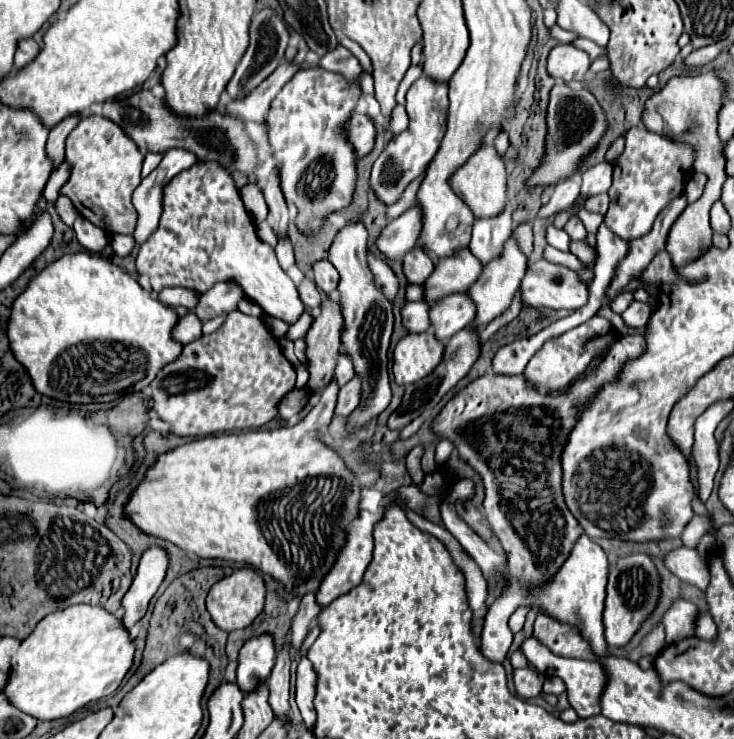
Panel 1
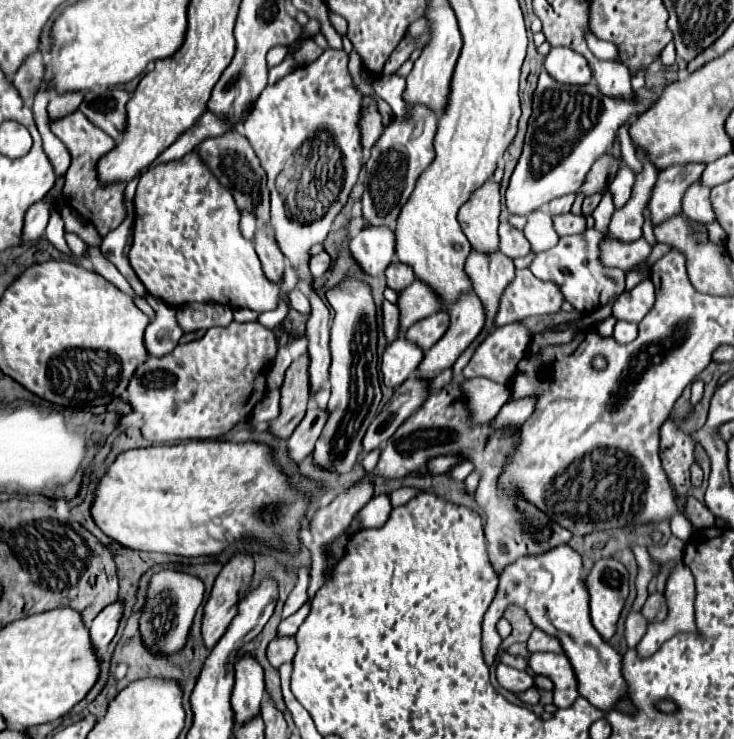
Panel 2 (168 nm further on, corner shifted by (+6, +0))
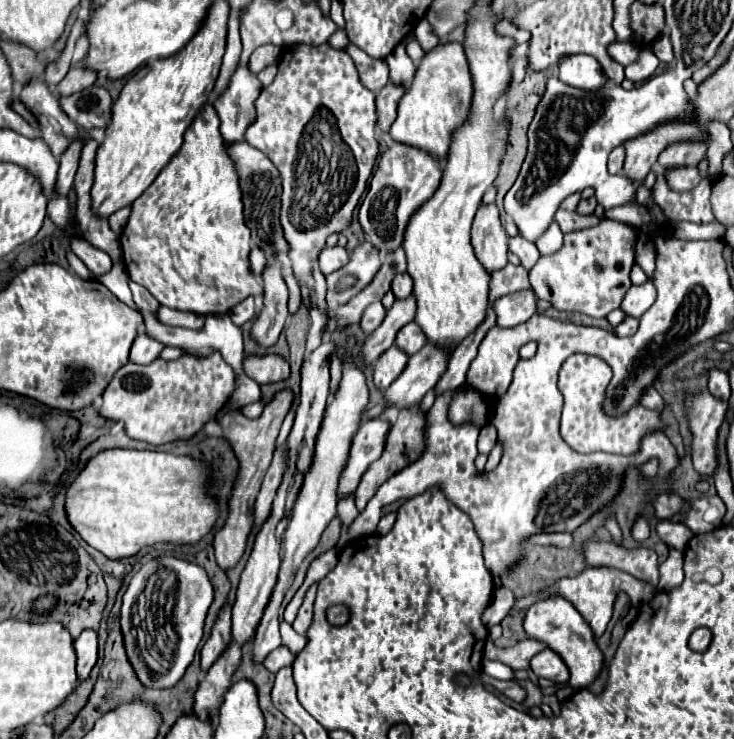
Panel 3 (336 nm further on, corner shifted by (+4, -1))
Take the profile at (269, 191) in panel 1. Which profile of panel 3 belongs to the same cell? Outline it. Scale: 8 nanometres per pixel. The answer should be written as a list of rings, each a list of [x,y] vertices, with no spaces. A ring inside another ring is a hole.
[[[279,264],[267,266],[263,272],[263,308],[253,322],[249,334],[257,346],[273,346],[287,320],[287,286]]]

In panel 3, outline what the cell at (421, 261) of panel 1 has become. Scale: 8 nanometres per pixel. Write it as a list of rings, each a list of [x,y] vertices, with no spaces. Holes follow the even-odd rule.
[[[409,274],[395,276],[391,290],[393,290],[395,298],[407,298],[407,296],[411,296],[411,292],[413,292],[413,280],[411,280],[411,276]]]

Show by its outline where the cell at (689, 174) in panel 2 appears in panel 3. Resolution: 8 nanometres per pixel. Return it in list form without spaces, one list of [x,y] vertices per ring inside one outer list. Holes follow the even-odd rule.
[[[679,140],[669,144],[657,158],[657,162],[663,168],[669,168],[671,164],[691,164],[695,166],[703,156],[707,154],[707,144],[703,140]]]

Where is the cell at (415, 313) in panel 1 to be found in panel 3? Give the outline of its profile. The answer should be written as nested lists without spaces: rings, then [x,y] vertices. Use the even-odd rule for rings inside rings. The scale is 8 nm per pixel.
[[[375,302],[375,304],[367,306],[365,312],[361,314],[361,320],[359,320],[361,330],[363,330],[363,332],[373,332],[373,330],[381,324],[383,316],[385,316],[385,308],[383,308],[381,302]]]

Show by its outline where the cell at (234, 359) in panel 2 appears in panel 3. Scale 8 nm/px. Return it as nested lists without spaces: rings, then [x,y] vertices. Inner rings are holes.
[[[211,354],[207,358],[181,356],[171,362],[157,358],[147,366],[127,362],[113,374],[111,382],[103,390],[103,404],[97,412],[105,420],[123,422],[129,438],[159,446],[179,438],[191,438],[199,432],[215,418],[233,388],[233,370],[223,358],[219,358],[219,354]]]

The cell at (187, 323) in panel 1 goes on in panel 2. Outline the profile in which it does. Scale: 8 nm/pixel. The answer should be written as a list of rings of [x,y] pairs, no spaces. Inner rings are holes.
[[[147,295],[145,299],[157,313],[155,321],[151,321],[145,331],[145,347],[149,347],[149,355],[161,357],[177,347],[183,329],[177,323],[177,309],[173,305],[155,295]]]

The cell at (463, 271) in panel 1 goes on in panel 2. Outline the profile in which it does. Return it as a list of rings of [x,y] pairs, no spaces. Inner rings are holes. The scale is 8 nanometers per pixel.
[[[423,281],[411,283],[405,291],[399,293],[401,307],[401,333],[405,333],[413,323],[441,311],[441,297]]]

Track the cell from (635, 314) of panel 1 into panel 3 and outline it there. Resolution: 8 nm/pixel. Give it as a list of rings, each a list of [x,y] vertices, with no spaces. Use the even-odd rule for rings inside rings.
[[[645,282],[641,286],[631,286],[623,298],[623,304],[621,308],[625,310],[627,316],[633,316],[633,318],[641,318],[645,314],[645,310],[649,310],[649,306],[655,302],[655,286],[653,282]]]

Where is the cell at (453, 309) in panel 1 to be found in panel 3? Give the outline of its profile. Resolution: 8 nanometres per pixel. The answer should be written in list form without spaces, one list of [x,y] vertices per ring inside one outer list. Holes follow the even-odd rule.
[[[409,322],[399,330],[395,338],[395,346],[411,356],[423,348],[423,334],[419,332],[419,328],[415,328],[413,322]]]

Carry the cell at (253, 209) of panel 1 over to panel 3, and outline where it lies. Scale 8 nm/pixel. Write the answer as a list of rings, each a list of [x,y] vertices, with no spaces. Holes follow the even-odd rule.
[[[253,248],[249,260],[251,260],[251,274],[257,276],[257,278],[261,278],[261,274],[263,274],[263,270],[265,270],[265,266],[267,266],[263,250],[261,250],[261,248]]]

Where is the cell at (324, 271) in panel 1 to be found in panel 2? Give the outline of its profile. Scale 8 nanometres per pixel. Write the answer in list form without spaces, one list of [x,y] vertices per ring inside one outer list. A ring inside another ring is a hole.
[[[323,251],[323,253],[319,253],[319,255],[313,255],[311,257],[311,261],[309,261],[309,269],[311,269],[311,275],[313,277],[321,277],[325,271],[327,271],[327,267],[329,267],[329,255]]]

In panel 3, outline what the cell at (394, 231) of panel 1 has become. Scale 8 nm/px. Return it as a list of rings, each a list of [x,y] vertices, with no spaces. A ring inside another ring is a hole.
[[[369,242],[359,244],[351,252],[351,260],[347,262],[347,266],[327,276],[327,294],[325,294],[327,304],[335,306],[349,302],[357,292],[361,292],[373,280],[375,272],[379,270],[379,264],[381,258],[375,252],[375,248],[371,248]]]

